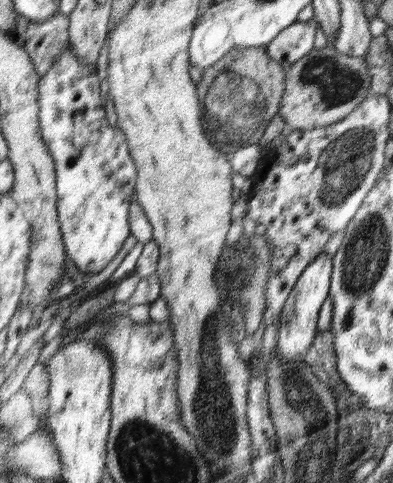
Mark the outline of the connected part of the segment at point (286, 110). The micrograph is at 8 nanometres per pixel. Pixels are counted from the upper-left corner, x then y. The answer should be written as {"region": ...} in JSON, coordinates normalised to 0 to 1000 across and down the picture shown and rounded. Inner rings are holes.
{"region":[[[827,95],[812,104],[796,99],[781,114],[743,133],[728,155],[725,193],[715,201],[710,234],[705,234],[705,240],[725,248],[725,261],[730,261],[725,277],[756,267],[771,271],[847,259],[868,251],[870,240],[885,240],[893,230],[903,230],[929,205],[944,201],[944,155],[926,120],[863,110],[852,97]]]}

